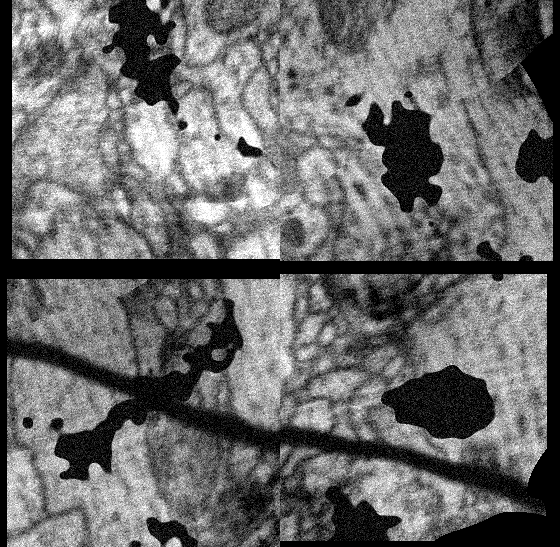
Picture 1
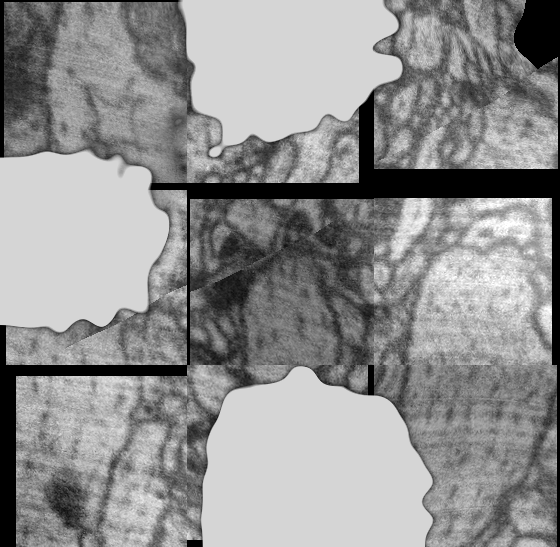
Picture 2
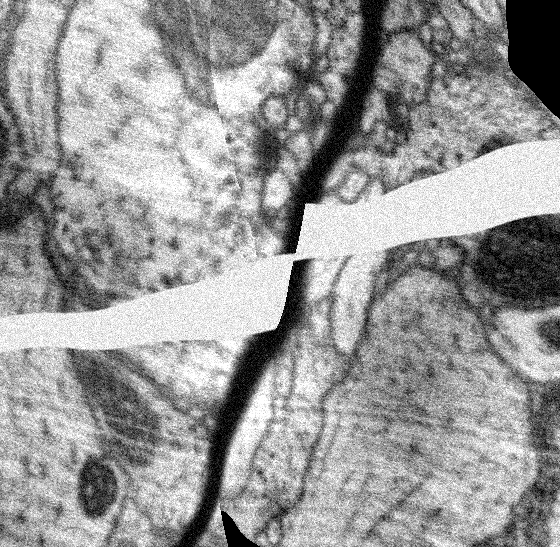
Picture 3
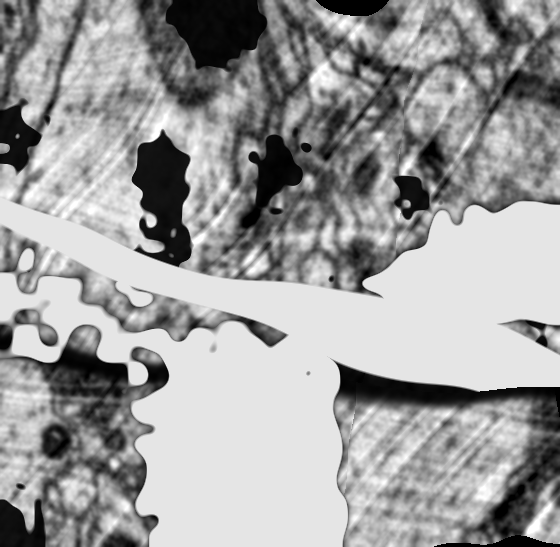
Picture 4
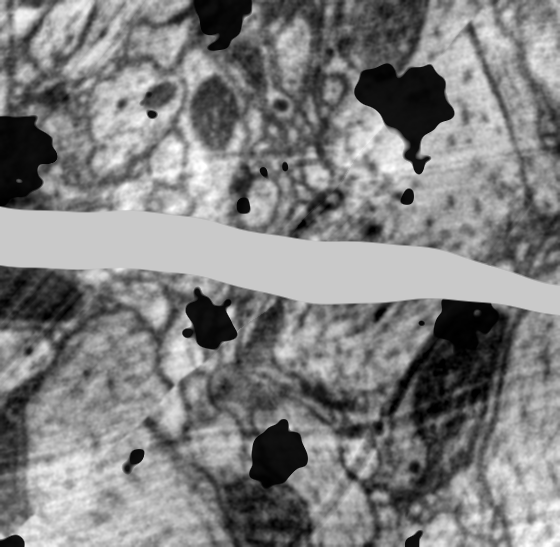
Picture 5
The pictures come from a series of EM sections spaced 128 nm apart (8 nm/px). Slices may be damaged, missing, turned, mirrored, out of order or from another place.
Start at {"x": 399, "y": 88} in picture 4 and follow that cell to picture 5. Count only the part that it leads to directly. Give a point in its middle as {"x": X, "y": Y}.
{"x": 166, "y": 44}

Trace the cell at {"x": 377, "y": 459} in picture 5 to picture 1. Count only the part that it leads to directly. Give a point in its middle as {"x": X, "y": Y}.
{"x": 311, "y": 421}

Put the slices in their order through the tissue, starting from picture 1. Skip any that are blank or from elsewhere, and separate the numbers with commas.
1, 2, 3, 4, 5

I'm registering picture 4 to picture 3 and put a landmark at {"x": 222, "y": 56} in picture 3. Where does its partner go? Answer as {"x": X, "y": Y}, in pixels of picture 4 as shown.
{"x": 199, "y": 73}

